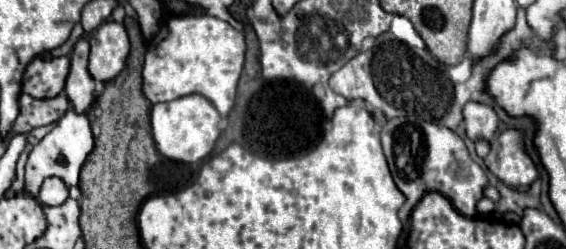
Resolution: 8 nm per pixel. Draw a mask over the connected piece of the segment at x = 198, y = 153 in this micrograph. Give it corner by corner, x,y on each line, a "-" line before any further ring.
186,95
174,101
156,103
150,111
150,123
158,151
164,157
180,163
196,163
206,159
220,135
220,115
216,113
214,105
200,95

